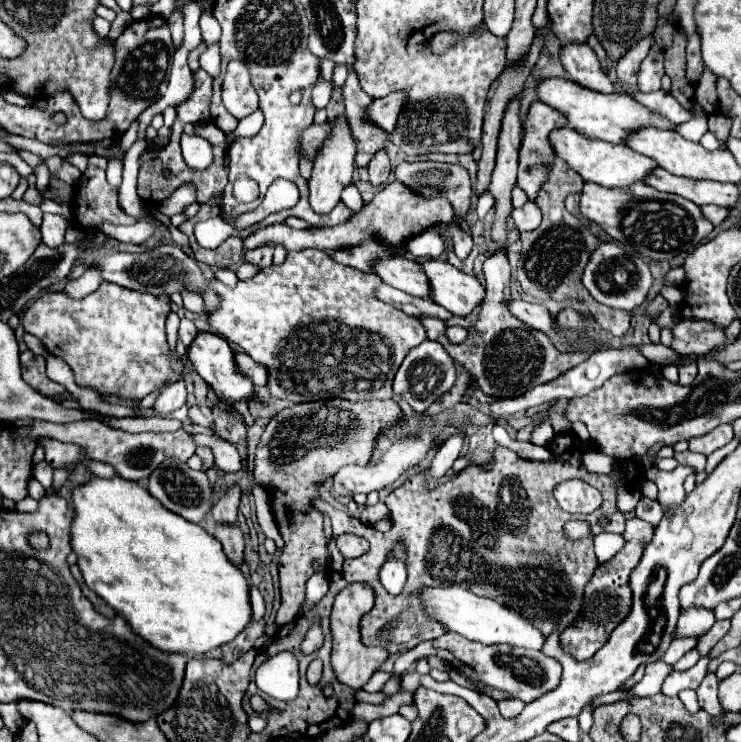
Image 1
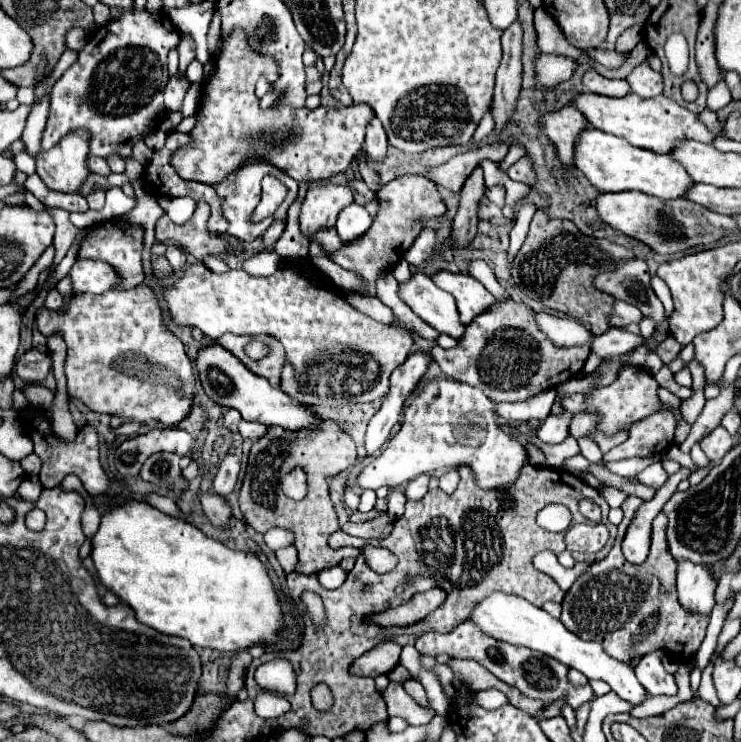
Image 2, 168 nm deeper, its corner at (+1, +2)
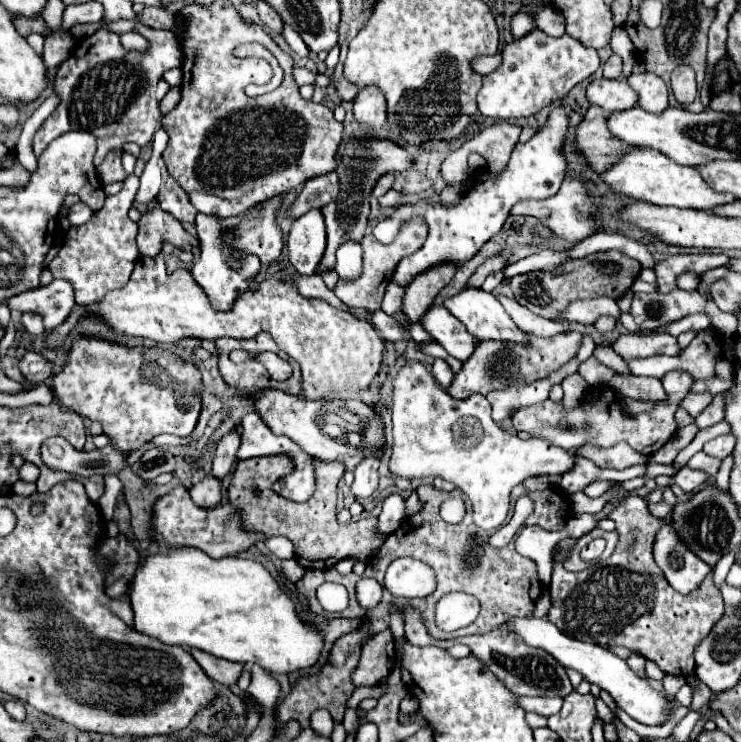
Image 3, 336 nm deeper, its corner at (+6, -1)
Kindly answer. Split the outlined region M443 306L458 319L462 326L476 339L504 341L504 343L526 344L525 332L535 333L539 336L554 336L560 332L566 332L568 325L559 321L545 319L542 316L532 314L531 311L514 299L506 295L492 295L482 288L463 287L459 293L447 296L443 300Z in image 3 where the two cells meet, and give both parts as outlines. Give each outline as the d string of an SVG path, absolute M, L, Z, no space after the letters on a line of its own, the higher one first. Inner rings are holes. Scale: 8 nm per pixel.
M463 287L459 293L455 295L447 296L446 300L443 300L443 306L454 315L455 319L458 319L462 326L472 334L476 339L485 340L497 340L504 341L504 343L523 343L526 344L525 331L521 331L511 315L506 313L506 310L496 296L492 295L492 292L486 292L482 288L475 287Z
M496 295L496 299L504 307L506 313L511 315L511 319L521 328L521 331L535 333L539 336L554 336L554 334L569 331L566 323L532 314L527 307L520 305L514 299L509 299L506 295Z

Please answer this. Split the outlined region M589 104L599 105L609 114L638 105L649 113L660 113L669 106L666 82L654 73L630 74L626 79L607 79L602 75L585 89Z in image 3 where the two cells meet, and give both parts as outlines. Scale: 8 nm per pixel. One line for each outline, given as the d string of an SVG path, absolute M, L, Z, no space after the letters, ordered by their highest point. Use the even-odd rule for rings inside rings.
M654 73L630 74L628 85L638 94L637 105L649 113L660 113L669 106L669 93L666 82Z
M603 75L589 83L585 94L589 104L599 105L607 114L624 111L638 102L638 94L635 94L626 79L607 79Z

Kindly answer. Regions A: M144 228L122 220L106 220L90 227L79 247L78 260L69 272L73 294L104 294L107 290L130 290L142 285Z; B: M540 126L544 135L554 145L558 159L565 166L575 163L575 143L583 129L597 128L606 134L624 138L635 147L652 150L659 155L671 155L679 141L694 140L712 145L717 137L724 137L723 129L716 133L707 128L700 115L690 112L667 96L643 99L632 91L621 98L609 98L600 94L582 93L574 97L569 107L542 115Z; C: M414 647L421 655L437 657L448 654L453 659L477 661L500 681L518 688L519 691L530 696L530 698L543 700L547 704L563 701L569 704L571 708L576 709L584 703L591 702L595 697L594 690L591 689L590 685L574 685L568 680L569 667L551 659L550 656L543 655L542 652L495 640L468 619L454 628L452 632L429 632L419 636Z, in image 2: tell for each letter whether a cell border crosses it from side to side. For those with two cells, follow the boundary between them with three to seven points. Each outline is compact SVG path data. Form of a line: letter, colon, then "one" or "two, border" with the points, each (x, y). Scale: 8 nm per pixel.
A: two, border (78, 259), (88, 258), (107, 263), (118, 277), (114, 288)
B: two, border (571, 103), (582, 115), (591, 126)
C: one

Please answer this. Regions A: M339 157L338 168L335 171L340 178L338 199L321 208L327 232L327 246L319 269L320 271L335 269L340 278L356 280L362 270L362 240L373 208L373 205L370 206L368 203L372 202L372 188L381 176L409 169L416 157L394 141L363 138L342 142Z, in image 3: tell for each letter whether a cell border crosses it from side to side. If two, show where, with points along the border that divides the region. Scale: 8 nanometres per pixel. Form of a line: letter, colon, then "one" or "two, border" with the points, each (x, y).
A: two, border (361, 242), (356, 239), (345, 239), (335, 251), (333, 268)

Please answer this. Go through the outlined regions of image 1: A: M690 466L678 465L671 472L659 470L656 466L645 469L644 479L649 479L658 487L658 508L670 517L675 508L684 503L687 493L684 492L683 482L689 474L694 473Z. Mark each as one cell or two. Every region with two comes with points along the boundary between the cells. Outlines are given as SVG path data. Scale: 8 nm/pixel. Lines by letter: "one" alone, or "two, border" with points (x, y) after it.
A: one

